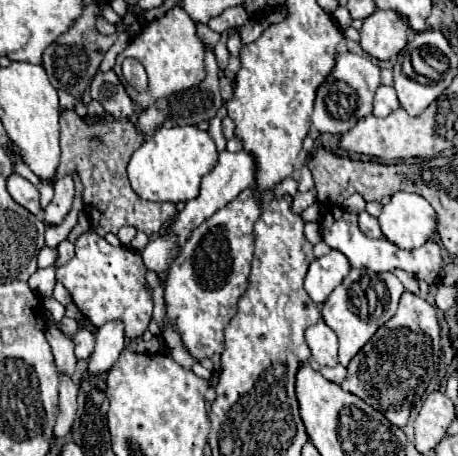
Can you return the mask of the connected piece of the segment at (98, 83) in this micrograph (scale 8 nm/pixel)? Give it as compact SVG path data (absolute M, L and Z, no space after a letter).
M113 70L97 72L89 90L91 90L91 98L101 102L105 112L111 114L115 120L129 118L135 112L133 100L125 92L123 84L119 82L119 78Z

